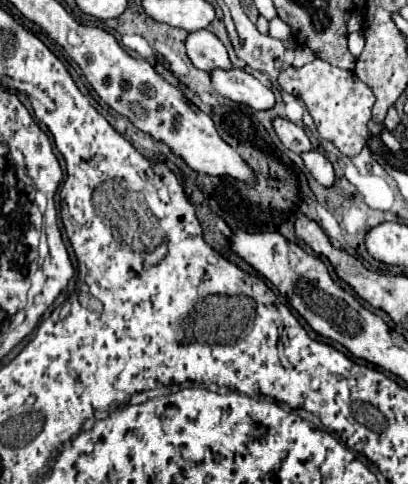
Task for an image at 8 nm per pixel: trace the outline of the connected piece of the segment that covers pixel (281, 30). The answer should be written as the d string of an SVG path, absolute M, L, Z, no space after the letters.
M274 17L274 19L270 21L270 33L268 33L268 35L274 37L274 39L280 39L280 41L286 41L286 39L290 37L290 27L288 27L282 19Z

